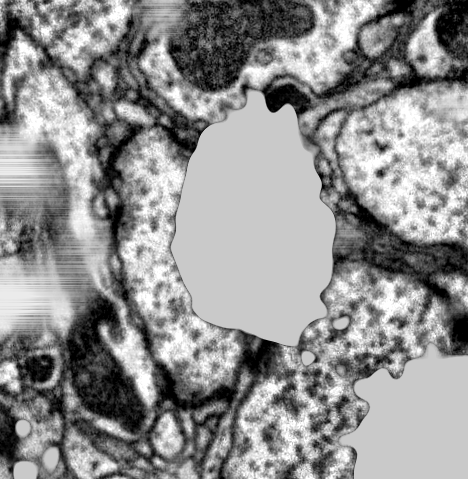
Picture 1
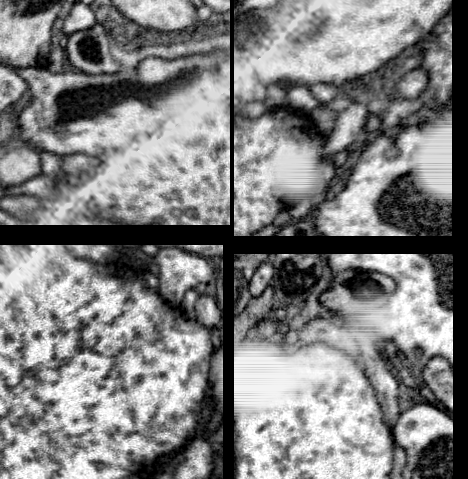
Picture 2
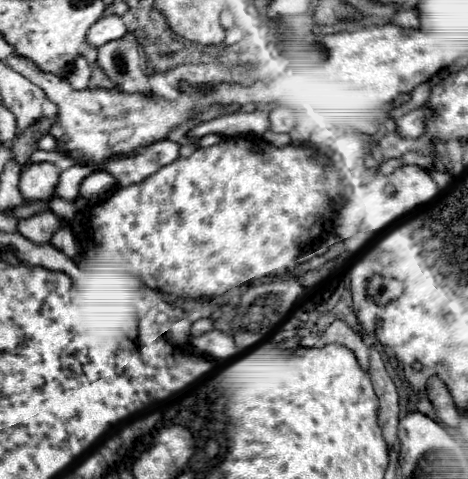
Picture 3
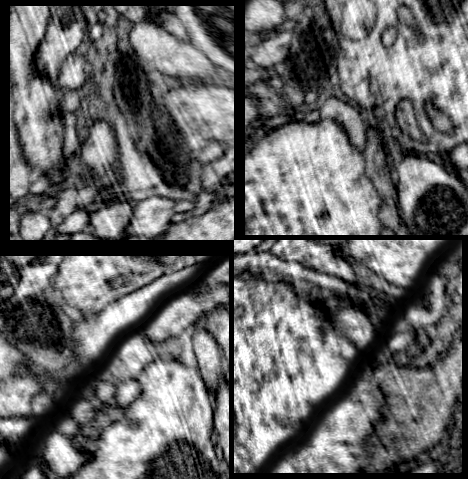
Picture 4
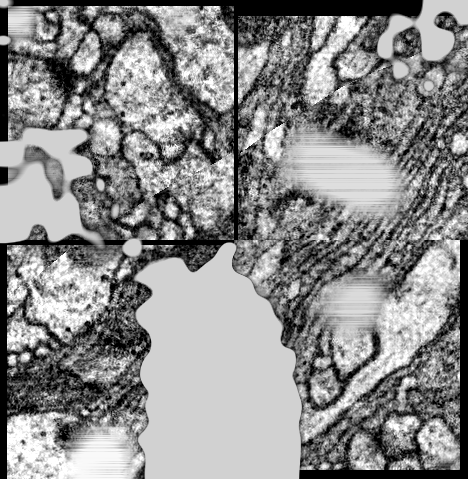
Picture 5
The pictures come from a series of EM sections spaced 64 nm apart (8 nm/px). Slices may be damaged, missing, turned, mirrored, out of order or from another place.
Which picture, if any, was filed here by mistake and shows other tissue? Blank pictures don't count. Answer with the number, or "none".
5

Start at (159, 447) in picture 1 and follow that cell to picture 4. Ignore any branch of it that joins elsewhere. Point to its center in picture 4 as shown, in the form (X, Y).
(35, 224)

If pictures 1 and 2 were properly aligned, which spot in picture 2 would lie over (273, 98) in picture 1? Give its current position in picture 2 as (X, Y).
(366, 275)

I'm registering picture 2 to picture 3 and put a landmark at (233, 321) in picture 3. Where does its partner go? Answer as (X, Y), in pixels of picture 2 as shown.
(214, 289)

